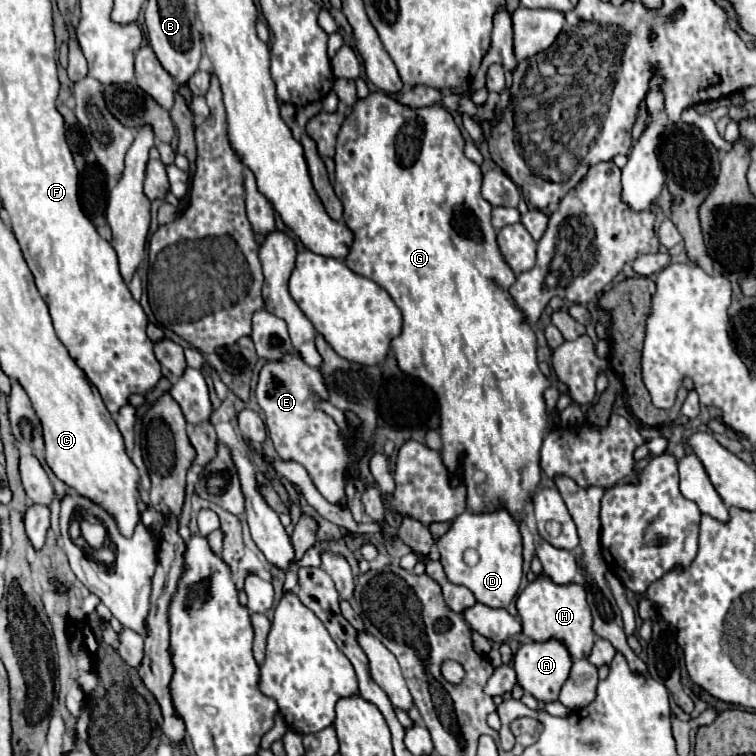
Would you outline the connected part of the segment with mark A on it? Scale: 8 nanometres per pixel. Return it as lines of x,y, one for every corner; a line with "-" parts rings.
558,640
524,642
514,656
514,670
516,670
518,686
522,686
524,692
534,696
542,704
558,700
558,692
570,674
570,666
572,666
572,658
568,650
564,648
564,644

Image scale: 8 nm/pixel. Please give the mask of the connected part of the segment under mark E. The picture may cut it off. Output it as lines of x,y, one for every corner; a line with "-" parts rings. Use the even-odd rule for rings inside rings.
284,354
280,362
266,362
260,370
256,398
266,414
266,426
282,460
302,464
318,492
330,504
346,502
346,466
350,460
344,434
336,422
318,408
320,400
328,400
328,386
318,368
310,368
296,354

